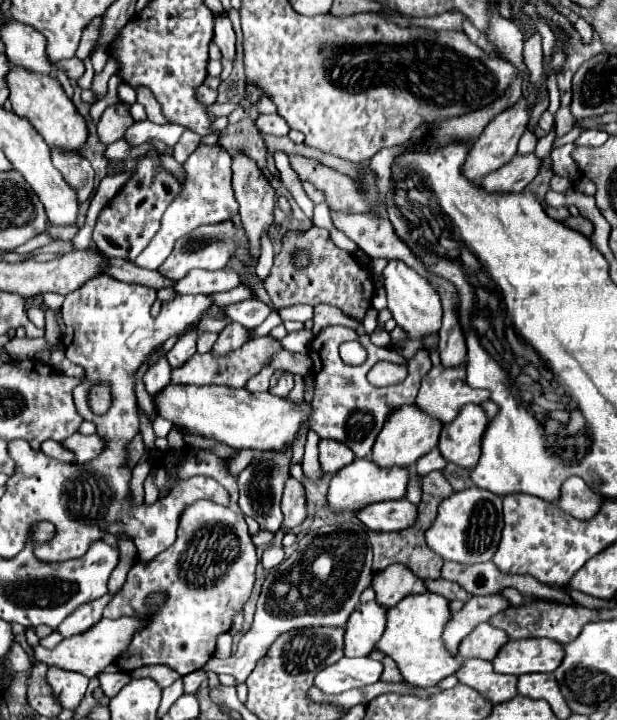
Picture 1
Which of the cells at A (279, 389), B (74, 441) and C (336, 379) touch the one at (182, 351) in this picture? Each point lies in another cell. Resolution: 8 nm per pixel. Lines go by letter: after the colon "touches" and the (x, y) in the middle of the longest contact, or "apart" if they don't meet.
A: apart
B: apart
C: apart

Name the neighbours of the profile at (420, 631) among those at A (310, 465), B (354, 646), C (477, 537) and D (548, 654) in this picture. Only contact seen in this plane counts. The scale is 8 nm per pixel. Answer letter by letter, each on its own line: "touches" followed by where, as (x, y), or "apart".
A: apart
B: touches (383, 629)
C: apart
D: apart

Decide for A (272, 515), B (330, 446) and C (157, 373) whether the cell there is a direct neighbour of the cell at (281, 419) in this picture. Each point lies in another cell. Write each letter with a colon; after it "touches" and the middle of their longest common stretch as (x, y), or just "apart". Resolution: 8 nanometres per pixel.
A: touches (274, 449)
B: apart
C: touches (161, 389)

